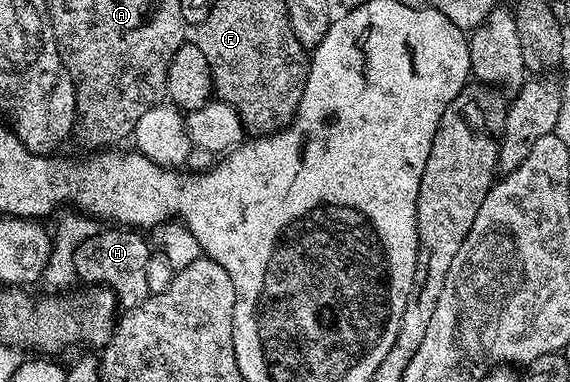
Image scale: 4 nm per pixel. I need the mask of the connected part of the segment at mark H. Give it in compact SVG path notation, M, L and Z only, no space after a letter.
M103 227L97 235L81 242L75 252L76 278L91 287L111 289L124 310L139 305L149 295L148 272L145 270L153 249L139 233L142 232L131 227Z

